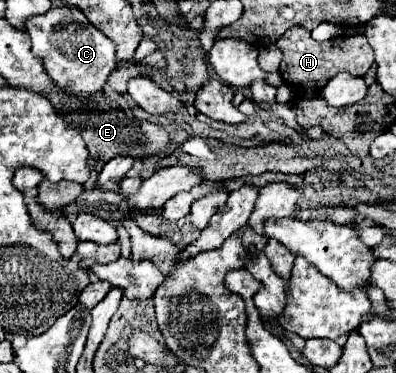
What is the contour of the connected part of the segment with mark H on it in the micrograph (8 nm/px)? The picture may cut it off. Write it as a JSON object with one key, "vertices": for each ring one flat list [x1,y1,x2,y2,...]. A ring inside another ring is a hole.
{"vertices":[[291,28,287,30,275,44,283,52,281,60,281,76,285,82,293,86,305,86,311,90,321,90,329,78,339,72,349,72,353,76,365,76,371,64,375,62,373,48,369,46,365,36,341,36,327,42,317,42,311,38,311,32,305,28]]}

